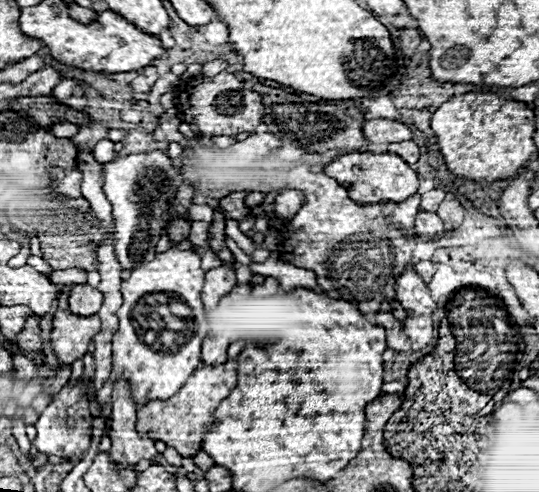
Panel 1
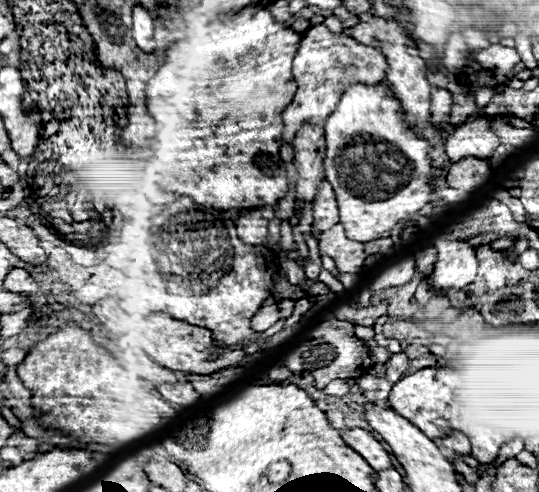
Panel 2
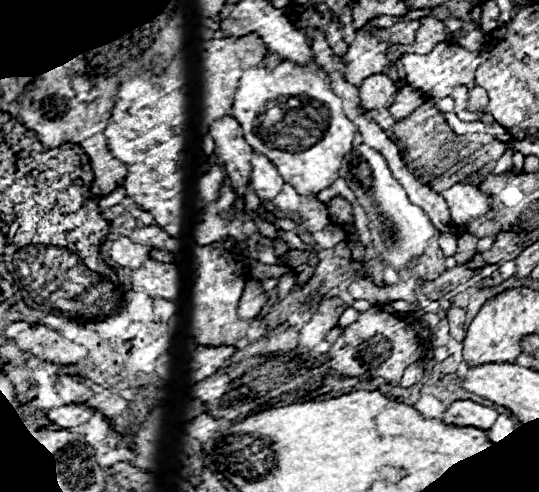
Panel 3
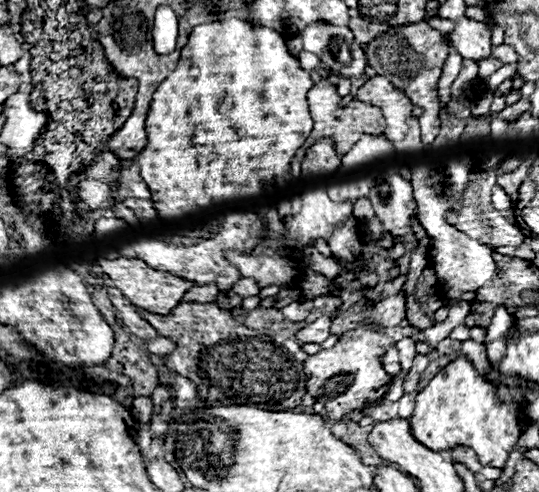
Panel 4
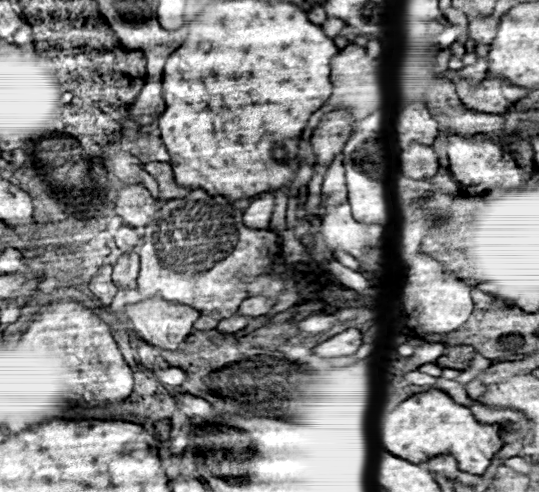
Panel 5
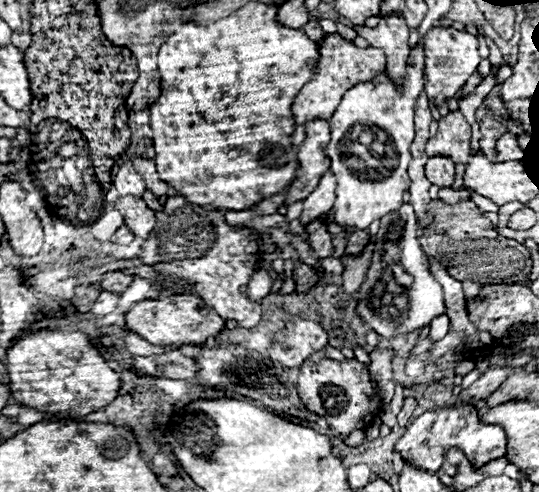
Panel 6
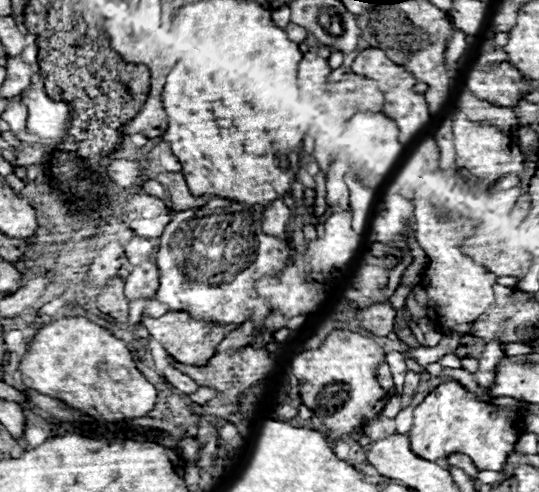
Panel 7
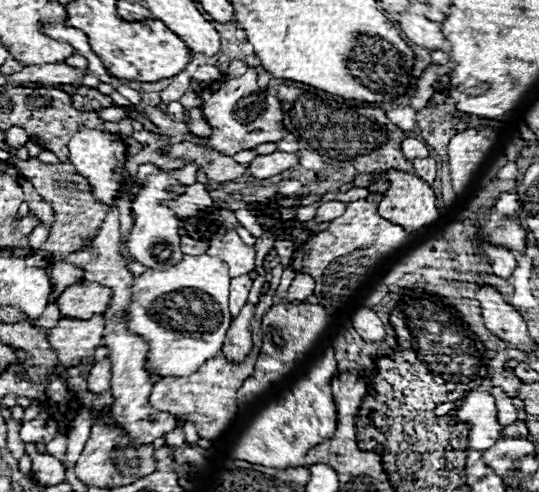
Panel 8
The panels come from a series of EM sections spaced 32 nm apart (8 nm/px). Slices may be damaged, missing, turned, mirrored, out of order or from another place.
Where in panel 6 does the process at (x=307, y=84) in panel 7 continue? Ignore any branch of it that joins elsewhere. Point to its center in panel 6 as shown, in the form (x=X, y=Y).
(x=342, y=64)

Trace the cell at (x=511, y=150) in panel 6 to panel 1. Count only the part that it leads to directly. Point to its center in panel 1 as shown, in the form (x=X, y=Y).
(x=10, y=319)

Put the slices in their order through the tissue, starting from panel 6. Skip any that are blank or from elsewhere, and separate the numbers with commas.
6, 1, 3, 2, 8, 5, 4, 7

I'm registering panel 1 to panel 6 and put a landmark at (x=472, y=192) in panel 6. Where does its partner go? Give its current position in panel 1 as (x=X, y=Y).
(x=52, y=278)

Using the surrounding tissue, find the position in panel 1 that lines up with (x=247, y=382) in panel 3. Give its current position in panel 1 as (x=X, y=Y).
(x=324, y=131)

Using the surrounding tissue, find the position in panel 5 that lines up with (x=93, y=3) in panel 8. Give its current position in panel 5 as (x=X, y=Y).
(x=478, y=455)

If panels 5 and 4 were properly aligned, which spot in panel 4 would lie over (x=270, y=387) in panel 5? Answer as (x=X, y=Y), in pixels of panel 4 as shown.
(x=254, y=371)

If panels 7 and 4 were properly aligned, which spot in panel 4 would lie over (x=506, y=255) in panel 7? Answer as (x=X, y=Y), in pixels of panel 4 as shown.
(x=497, y=229)

